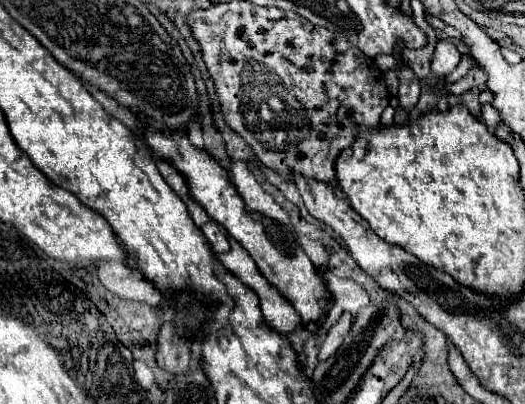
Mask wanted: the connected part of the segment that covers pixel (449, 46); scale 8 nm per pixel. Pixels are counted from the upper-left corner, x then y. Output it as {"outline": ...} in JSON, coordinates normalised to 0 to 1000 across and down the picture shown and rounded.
{"outline":[[[832,101],[825,151],[821,151],[821,181],[832,191],[855,186],[878,151],[878,131],[859,101]]]}

